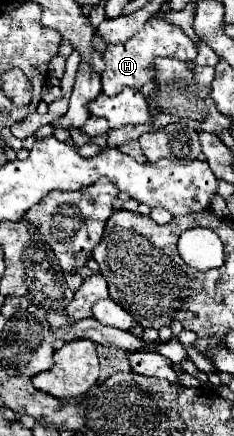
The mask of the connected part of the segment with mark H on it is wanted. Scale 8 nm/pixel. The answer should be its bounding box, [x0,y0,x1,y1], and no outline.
[102,18,198,96]

